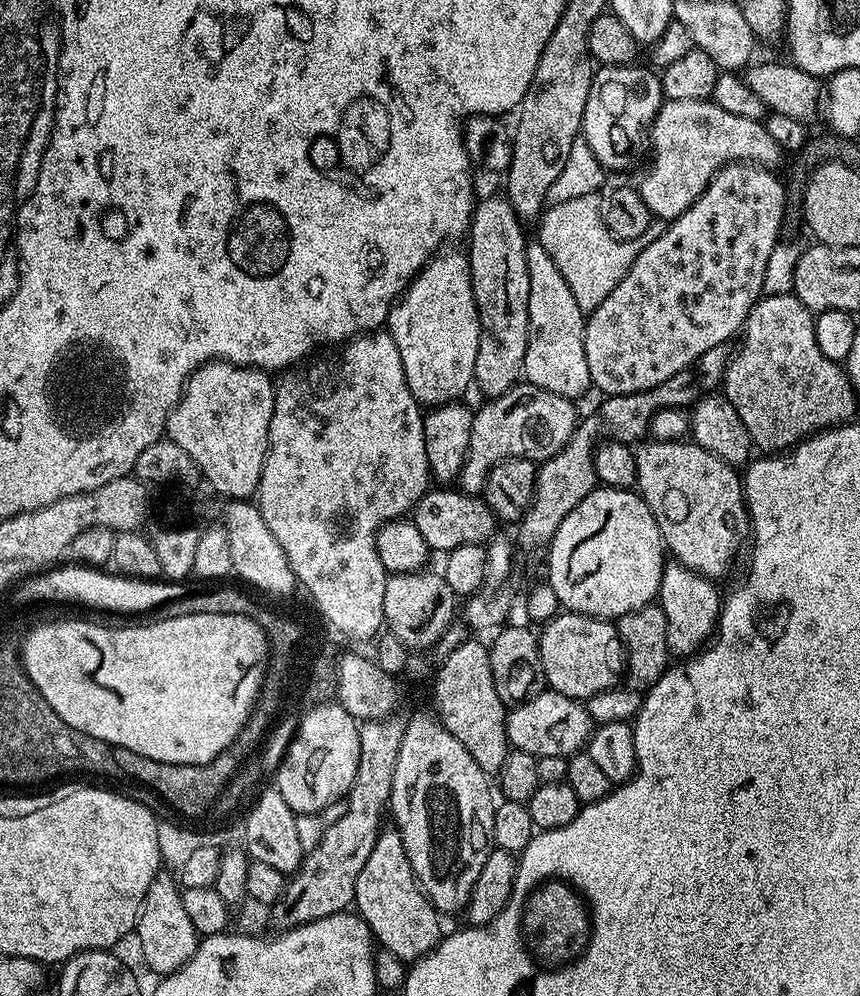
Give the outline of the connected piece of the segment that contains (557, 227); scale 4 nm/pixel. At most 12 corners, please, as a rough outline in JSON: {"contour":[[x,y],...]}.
{"contour":[[597,193],[553,203],[538,242],[585,314],[662,238],[638,239],[602,223]]}

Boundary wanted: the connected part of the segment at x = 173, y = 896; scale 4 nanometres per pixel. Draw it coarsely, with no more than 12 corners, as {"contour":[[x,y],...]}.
{"contour":[[156,873],[136,917],[145,966],[160,978],[196,953],[173,873]]}

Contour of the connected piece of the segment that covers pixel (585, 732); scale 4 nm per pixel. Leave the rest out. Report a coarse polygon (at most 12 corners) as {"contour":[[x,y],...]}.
{"contour":[[551,690],[508,712],[517,752],[576,755],[594,725]]}

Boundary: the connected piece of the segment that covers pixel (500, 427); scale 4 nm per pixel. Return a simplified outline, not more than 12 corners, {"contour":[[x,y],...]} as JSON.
{"contour":[[527,382],[475,409],[459,487],[480,496],[501,460],[550,459],[573,401]]}

